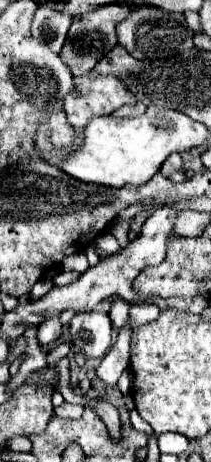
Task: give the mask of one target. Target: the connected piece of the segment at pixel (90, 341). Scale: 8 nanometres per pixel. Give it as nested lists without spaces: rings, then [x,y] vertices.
[[[103,312],[75,314],[69,324],[71,344],[85,358],[103,358],[111,348],[111,318]]]

